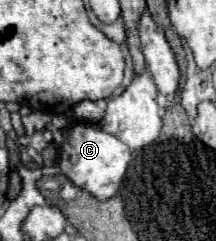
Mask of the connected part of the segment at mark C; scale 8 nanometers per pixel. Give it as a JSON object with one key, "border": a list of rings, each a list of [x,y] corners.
{"border":[[[75,124],[69,130],[67,140],[61,144],[61,156],[59,156],[61,172],[75,186],[91,192],[99,200],[109,200],[117,194],[129,162],[131,162],[131,150],[127,148],[127,144],[123,144],[115,136],[101,132],[97,128],[91,128],[87,124]]]}

